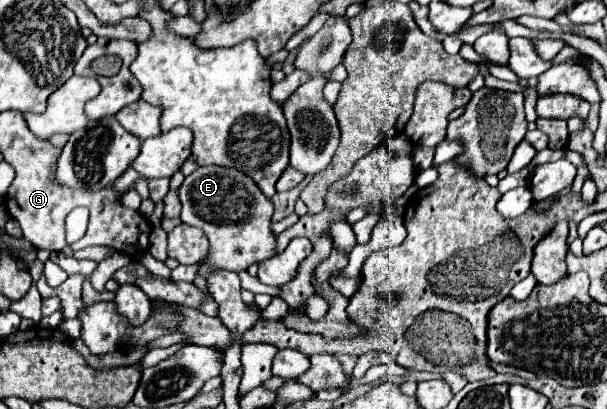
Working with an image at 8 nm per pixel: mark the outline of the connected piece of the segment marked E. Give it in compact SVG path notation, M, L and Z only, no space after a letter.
M197 167L189 177L185 177L183 185L179 187L179 199L181 199L181 221L193 227L199 227L205 231L211 243L211 253L209 259L205 261L203 267L199 267L199 275L207 277L211 269L225 269L225 271L245 271L253 263L261 263L265 259L271 259L277 255L277 239L275 233L271 231L271 215L273 215L273 205L271 201L263 195L263 191L247 177L245 173L231 169L231 167Z

